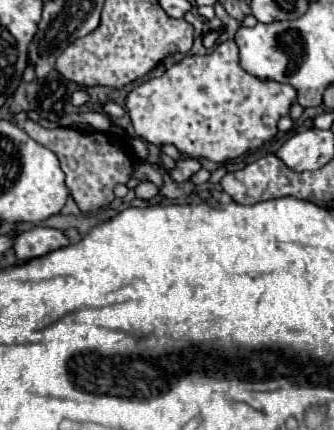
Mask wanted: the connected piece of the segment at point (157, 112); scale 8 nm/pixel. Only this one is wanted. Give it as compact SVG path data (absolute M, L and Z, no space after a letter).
M226 40L206 56L186 56L174 64L160 78L152 78L126 96L126 110L132 118L132 126L140 138L150 144L176 146L186 158L204 156L214 162L226 162L238 158L246 150L258 148L276 136L276 124L288 114L290 104L296 98L296 90L290 84L278 84L276 80L258 80L250 76L238 64L238 46L234 40Z

